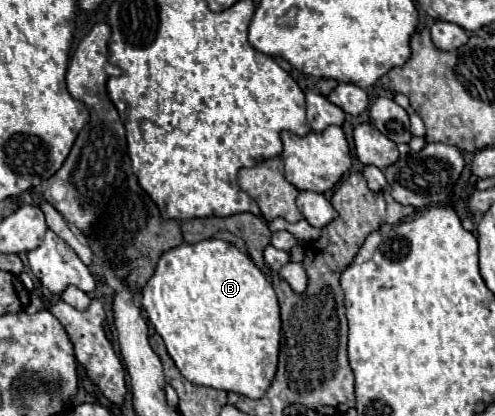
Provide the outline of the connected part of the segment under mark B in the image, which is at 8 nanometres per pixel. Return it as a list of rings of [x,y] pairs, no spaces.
[[[202,240],[196,244],[180,244],[162,254],[154,276],[142,288],[142,306],[186,380],[238,392],[248,398],[262,398],[266,394],[278,366],[282,338],[280,306],[266,274],[234,244],[224,240]]]

